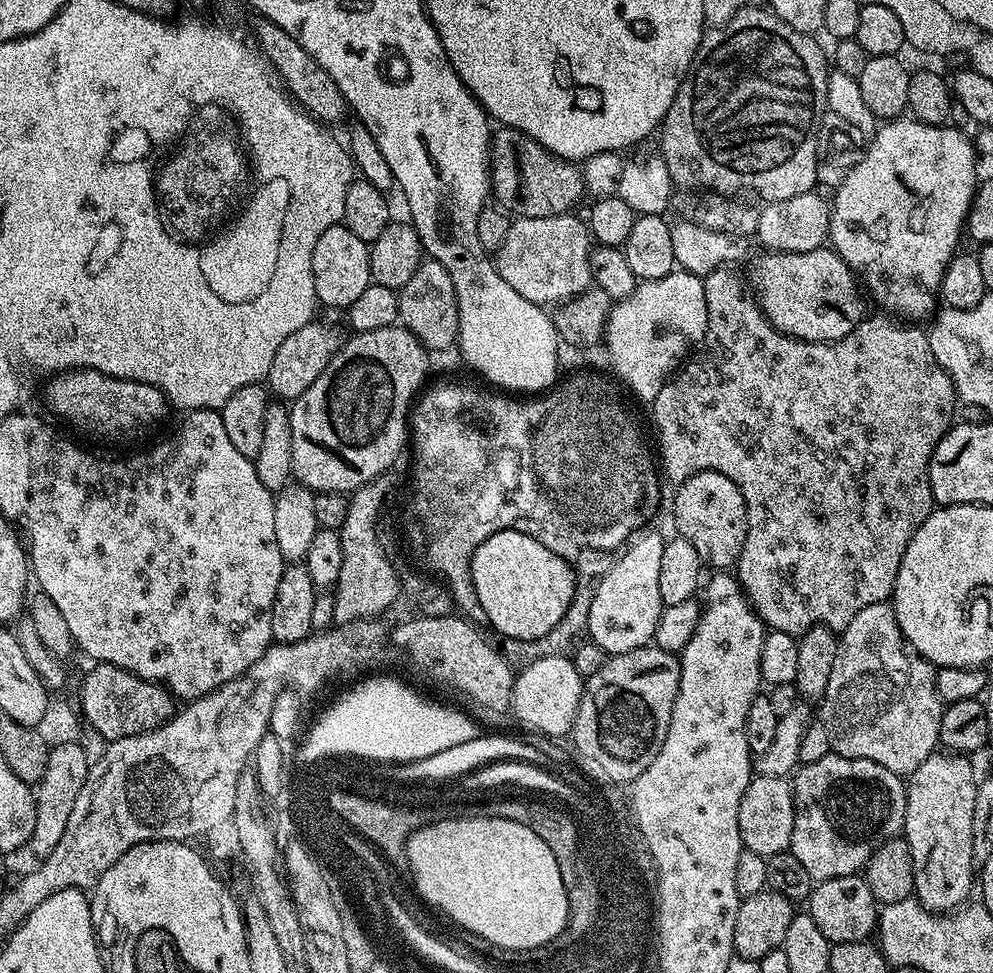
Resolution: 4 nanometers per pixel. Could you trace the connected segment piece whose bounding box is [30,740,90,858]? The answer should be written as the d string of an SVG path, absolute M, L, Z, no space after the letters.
M76 740L62 742L48 749L46 774L42 774L40 783L35 785L36 817L34 818L34 834L30 841L30 849L36 858L43 858L58 846L62 833L66 831L66 821L70 819L70 810L74 810L74 802L78 798L78 790L88 777L90 756L84 753L84 748Z

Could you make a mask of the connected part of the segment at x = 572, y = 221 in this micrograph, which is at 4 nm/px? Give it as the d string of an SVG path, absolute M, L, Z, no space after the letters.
M576 214L550 218L522 216L512 220L502 246L495 253L494 263L498 274L502 274L522 298L541 306L559 306L593 287L593 247L587 223Z

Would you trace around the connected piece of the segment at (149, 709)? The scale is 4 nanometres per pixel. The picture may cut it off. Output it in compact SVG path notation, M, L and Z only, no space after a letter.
M96 662L91 667L80 684L78 708L82 713L83 723L87 727L89 724L104 742L149 732L151 728L162 726L165 720L172 719L174 697L163 684L153 684L151 680L134 676L113 664Z

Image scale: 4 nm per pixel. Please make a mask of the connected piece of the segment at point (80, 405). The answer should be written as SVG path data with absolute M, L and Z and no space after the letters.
M74 368L71 372L53 375L49 380L52 381L44 388L44 400L49 410L70 427L108 444L138 439L170 412L162 390L146 382L114 378L93 368Z

